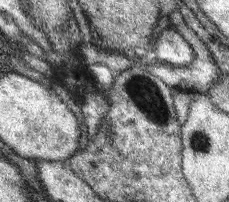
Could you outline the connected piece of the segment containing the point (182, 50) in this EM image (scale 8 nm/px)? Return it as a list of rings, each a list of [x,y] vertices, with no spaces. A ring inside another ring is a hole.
[[[174,27],[164,28],[154,39],[154,53],[157,61],[174,67],[184,67],[194,61],[192,47]]]

